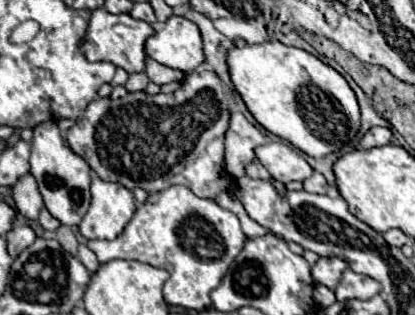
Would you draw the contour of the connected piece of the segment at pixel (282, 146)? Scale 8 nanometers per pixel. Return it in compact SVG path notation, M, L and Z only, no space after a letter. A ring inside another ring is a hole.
M266 142L258 146L254 152L256 152L256 158L262 162L262 166L278 182L284 182L284 184L292 180L302 182L314 172L310 164L298 154L298 150L286 142Z

